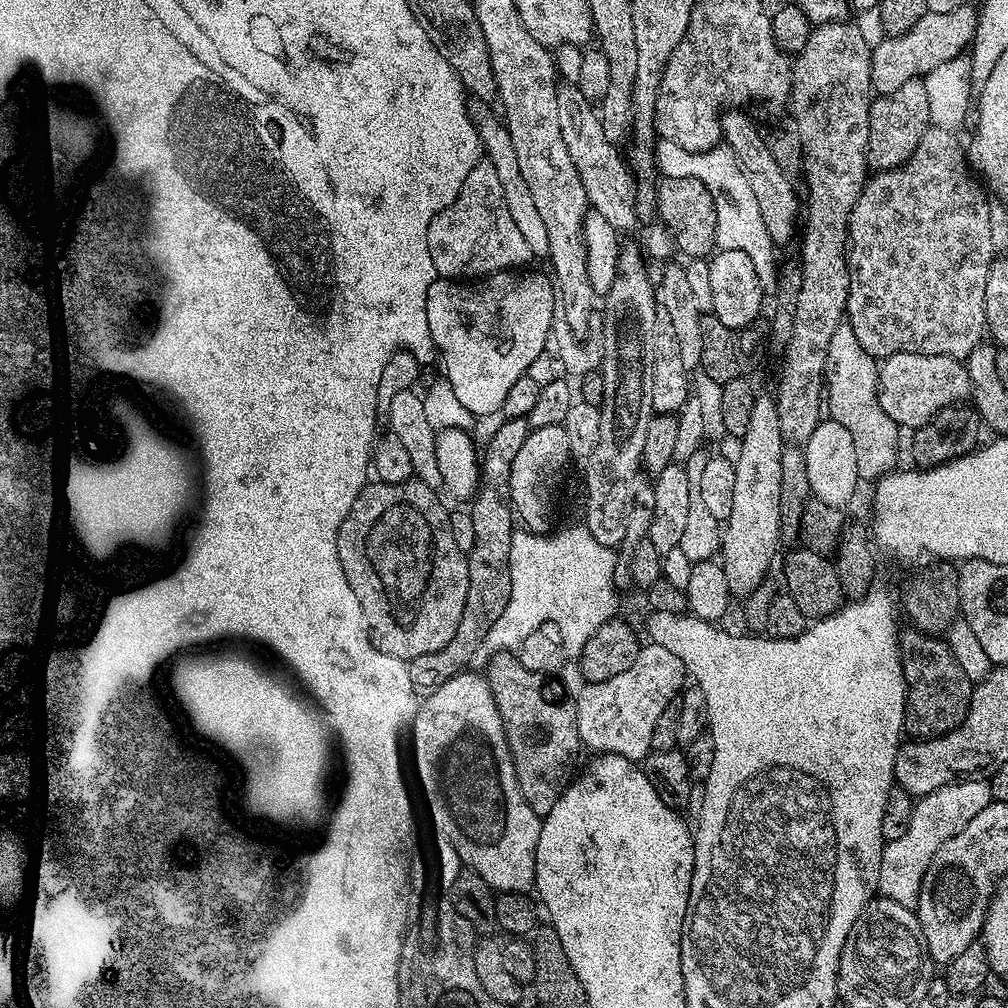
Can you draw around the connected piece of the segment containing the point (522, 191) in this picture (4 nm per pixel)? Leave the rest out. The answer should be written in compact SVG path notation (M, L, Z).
M476 102L470 108L472 121L476 123L480 135L483 155L498 173L498 182L502 182L502 194L506 198L506 208L510 210L510 218L514 218L522 238L526 238L533 257L547 257L550 250L550 237L546 231L546 222L542 222L542 214L538 214L538 206L534 203L534 194L530 194L530 186L526 186L526 178L522 178L518 170L518 157L514 155L514 142L510 142L507 128L504 127L501 117L497 113L495 116L488 107L487 103Z

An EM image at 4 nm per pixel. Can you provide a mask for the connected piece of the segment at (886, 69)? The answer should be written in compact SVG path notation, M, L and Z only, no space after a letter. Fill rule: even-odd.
M965 6L954 10L950 14L934 14L927 12L922 18L918 18L918 22L914 22L914 26L905 36L890 36L884 39L872 49L872 86L879 95L885 96L890 94L890 90L898 90L898 86L902 86L902 82L910 82L917 78L922 78L930 70L934 70L934 66L938 66L942 62L950 62L954 58L965 55L969 51L972 39L976 34L976 17L977 9L971 6Z

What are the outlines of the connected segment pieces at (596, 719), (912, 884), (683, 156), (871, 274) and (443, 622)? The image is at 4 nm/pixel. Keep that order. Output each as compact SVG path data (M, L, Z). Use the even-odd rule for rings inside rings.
M645 643L630 670L622 670L622 674L614 674L614 678L606 678L606 682L585 683L580 697L575 697L581 745L585 749L593 748L596 754L613 752L627 760L643 761L652 751L650 737L654 735L654 722L658 722L668 703L677 699L685 684L682 658L670 654L666 646Z
M964 778L951 788L943 788L928 796L916 809L915 819L907 836L882 850L882 866L878 870L876 887L879 895L902 906L915 909L916 899L922 886L922 878L934 858L934 854L954 834L958 834L982 810L993 803L992 785L984 778Z
M660 140L654 148L656 154L656 166L661 177L670 178L694 178L706 186L706 190L712 195L712 201L716 207L716 248L726 250L742 250L750 254L750 262L754 262L754 270L758 270L760 284L765 290L772 290L776 284L776 253L777 249L767 233L766 225L762 220L761 211L758 210L758 199L754 198L750 182L747 180L747 172L741 166L738 158L732 151L713 150L711 152L691 152L678 146L669 140Z
M935 126L928 127L926 134L922 134L922 142L918 142L918 148L914 150L914 154L910 154L908 161L897 168L875 173L865 183L862 194L858 194L858 202L854 202L854 210L848 219L850 290L846 321L853 328L862 349L875 358L891 356L893 352L909 352L910 354L938 354L967 361L970 350L974 350L974 346L978 346L985 339L986 277L990 275L990 266L998 255L992 237L994 219L992 220L992 208L988 205L989 193L985 185L974 175L966 155L965 145L963 143L960 145L956 138L958 138L956 132L947 132Z
M415 478L406 482L394 482L393 484L369 482L358 494L354 506L350 506L350 514L346 514L336 539L338 542L338 558L344 564L344 568L348 568L346 582L350 582L350 586L362 606L364 619L368 622L373 644L377 648L381 648L386 654L405 662L418 658L421 654L434 654L434 650L442 650L442 646L446 646L446 642L450 642L450 638L454 638L454 630L458 630L458 622L462 618L462 609L466 606L466 590L470 590L467 555L458 548L454 535L451 533L449 509L444 509L443 502L436 496L438 496L437 489L431 488Z

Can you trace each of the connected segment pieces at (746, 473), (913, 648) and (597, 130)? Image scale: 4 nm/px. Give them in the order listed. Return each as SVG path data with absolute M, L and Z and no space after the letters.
M757 395L750 415L750 426L739 441L740 453L734 456L736 473L734 474L734 502L730 514L722 528L719 555L726 570L726 582L730 582L733 597L747 598L769 575L768 567L782 547L780 539L780 499L782 498L782 429L778 426L776 401L771 395Z
M912 626L905 627L900 634L900 661L904 686L912 689L909 724L914 732L929 735L931 732L944 731L951 726L962 726L970 710L973 677L962 670L960 659L956 657L953 645L947 639L917 632Z
M562 84L557 87L558 92L558 124L562 131L562 140L566 144L567 153L574 161L578 176L582 179L582 186L586 189L589 207L600 216L604 216L619 233L625 234L638 224L636 210L636 188L634 178L629 170L620 150L606 138L597 109L591 101L585 98L577 85Z

